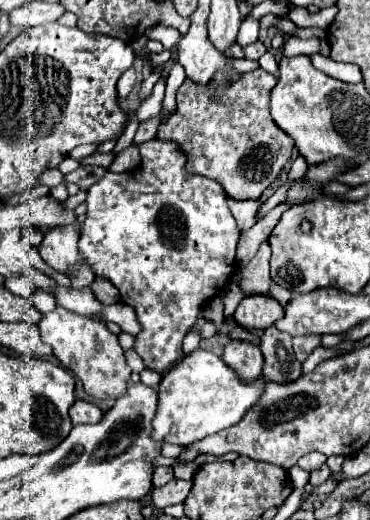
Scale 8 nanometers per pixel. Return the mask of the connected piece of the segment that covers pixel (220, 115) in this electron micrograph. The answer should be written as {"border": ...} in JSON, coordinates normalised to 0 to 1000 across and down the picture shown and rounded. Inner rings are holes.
{"border":[[[692,131],[632,158],[584,165],[497,154],[476,215],[432,238],[427,265],[476,273],[503,300],[503,331],[589,346],[632,385],[697,385],[784,308],[795,269],[757,250],[724,212],[724,177],[746,146]]]}

